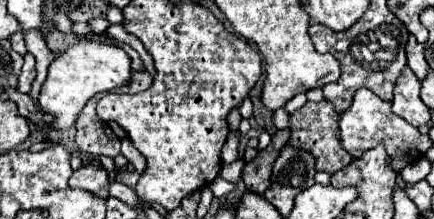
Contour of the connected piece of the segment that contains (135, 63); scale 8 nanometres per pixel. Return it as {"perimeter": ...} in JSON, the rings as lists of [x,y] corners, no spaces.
{"perimeter":[[[112,39],[111,43],[117,47],[122,47],[123,49],[125,49],[125,51],[128,53],[128,55],[131,58],[132,69],[134,70],[144,69],[144,65],[142,63],[142,60],[140,59],[140,56],[134,49],[132,49],[132,47],[125,45],[124,43],[120,41],[116,41],[116,39]]]}

